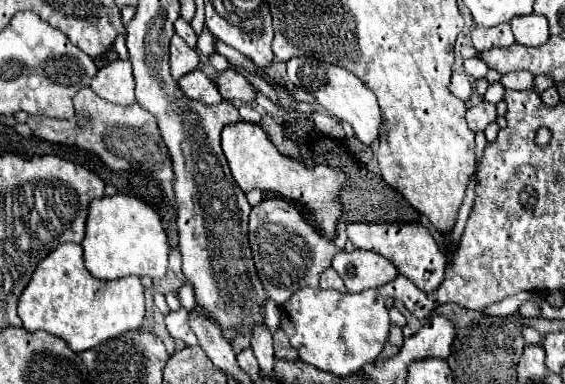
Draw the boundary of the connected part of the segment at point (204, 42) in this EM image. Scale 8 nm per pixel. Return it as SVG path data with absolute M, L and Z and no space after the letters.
M204 27L200 37L198 37L198 49L204 53L204 55L214 55L214 45L212 45L214 37L210 35L210 31Z

